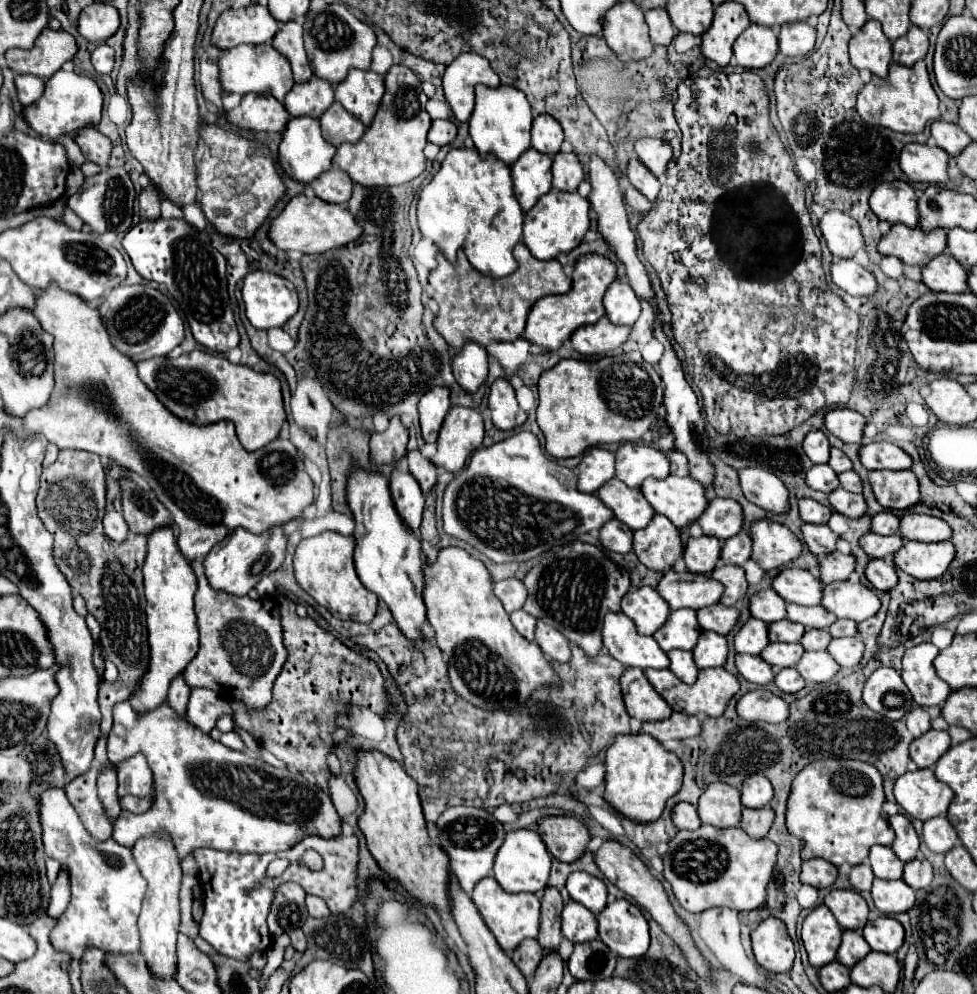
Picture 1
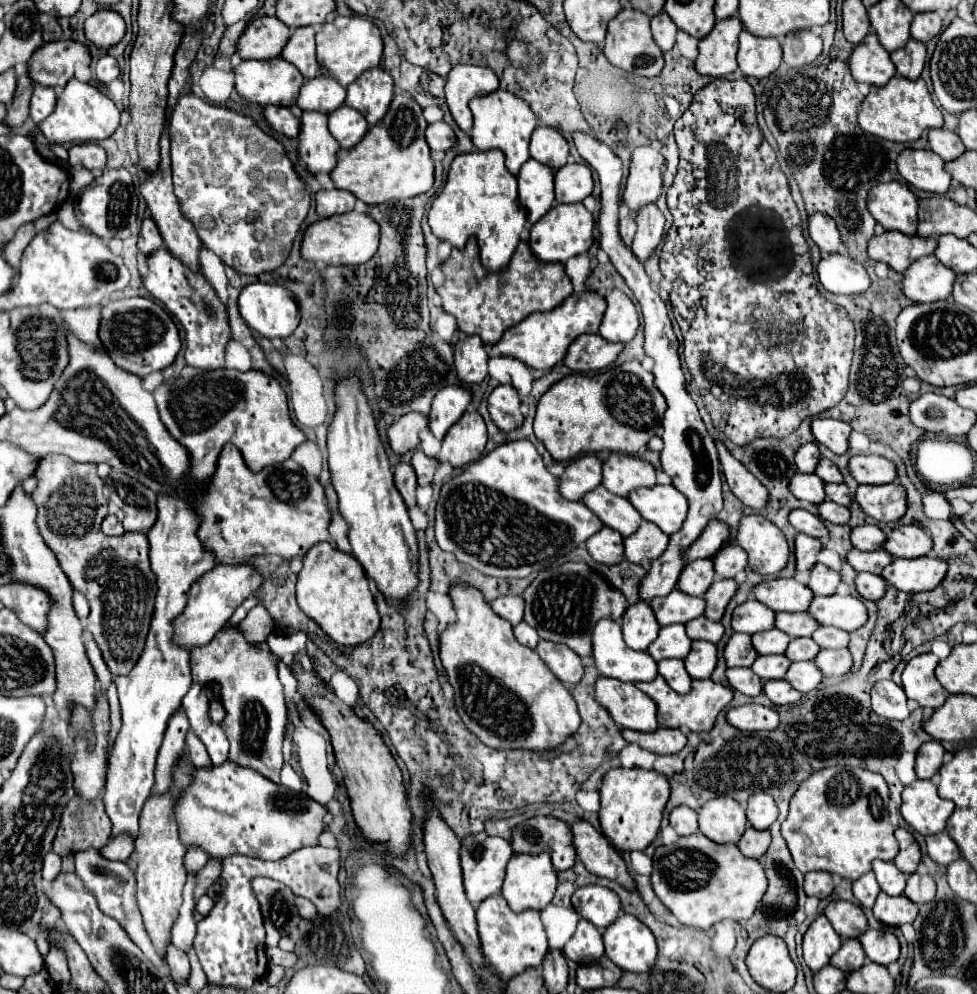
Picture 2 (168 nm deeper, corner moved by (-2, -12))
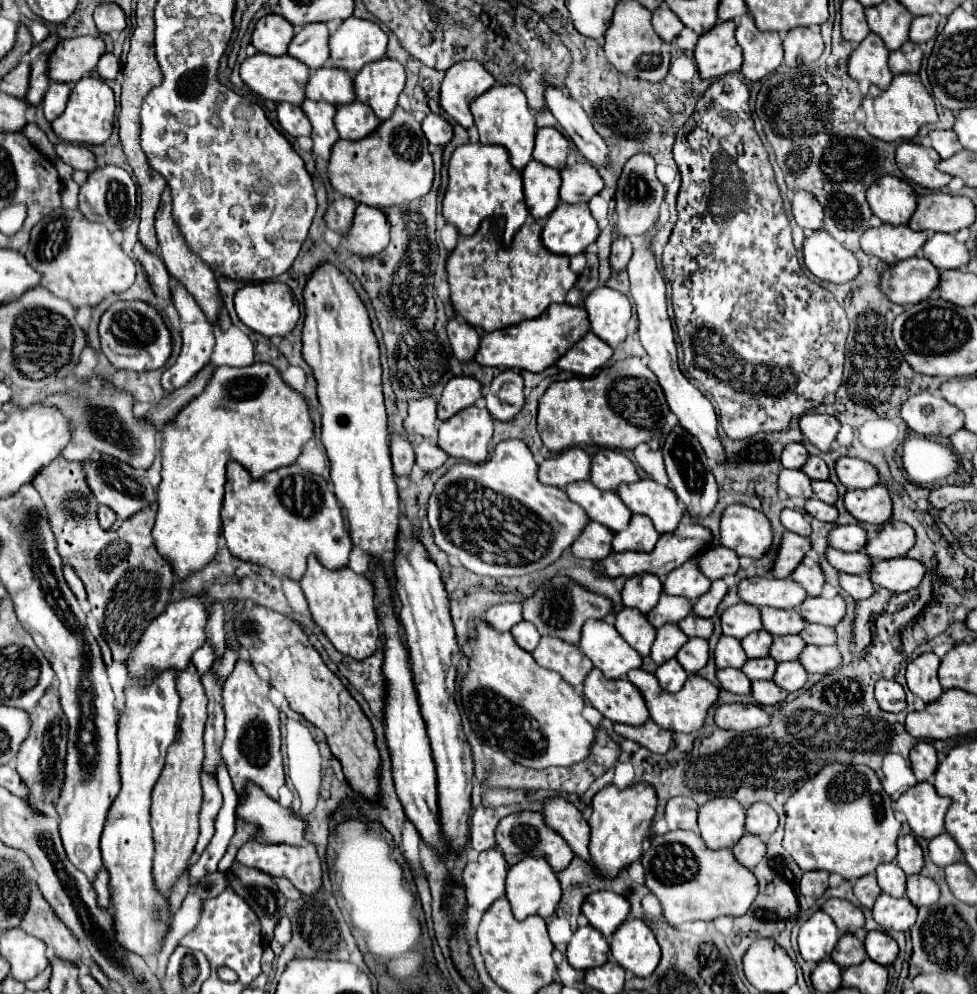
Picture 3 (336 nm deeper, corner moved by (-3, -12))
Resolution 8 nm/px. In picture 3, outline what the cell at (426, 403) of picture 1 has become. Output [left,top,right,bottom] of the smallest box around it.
[438,376,482,420]

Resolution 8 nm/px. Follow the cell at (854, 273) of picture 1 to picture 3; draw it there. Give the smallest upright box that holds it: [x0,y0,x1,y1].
[804,230,860,284]

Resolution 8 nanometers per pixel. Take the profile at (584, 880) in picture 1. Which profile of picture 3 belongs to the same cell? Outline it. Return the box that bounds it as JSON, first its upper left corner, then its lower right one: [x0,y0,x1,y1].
[582,890,630,938]

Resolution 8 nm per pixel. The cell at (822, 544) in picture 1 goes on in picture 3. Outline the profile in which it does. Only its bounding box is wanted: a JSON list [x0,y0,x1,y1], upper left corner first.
[774,532,812,578]

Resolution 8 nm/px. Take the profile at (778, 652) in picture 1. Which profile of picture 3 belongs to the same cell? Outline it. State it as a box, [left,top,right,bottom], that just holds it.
[742,658,778,680]

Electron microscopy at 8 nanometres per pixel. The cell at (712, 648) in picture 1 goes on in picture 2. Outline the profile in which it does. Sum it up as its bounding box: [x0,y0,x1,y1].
[683,640,717,678]

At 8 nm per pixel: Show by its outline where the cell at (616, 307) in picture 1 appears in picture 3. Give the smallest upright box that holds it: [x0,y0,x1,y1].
[586,286,632,348]

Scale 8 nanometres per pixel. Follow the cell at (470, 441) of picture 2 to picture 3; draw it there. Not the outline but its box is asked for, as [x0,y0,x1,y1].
[438,408,492,462]

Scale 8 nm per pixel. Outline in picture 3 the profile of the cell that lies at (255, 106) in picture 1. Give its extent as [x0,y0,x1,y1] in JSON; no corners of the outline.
[278,104,310,136]

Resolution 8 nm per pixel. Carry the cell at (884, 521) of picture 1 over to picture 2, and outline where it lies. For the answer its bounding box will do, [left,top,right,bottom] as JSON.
[851,526,885,552]

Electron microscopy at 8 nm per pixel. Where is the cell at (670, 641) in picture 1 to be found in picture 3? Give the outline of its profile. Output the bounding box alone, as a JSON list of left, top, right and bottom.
[650,624,688,664]

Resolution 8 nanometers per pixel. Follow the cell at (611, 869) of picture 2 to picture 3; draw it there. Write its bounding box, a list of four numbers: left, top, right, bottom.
[542,798,590,862]

